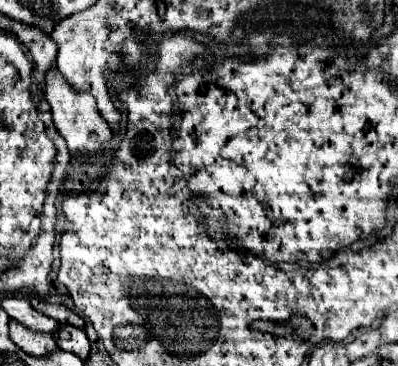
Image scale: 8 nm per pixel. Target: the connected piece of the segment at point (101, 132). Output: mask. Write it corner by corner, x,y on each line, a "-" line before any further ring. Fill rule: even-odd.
51,66
51,70
45,74
43,98
49,102
55,128
65,138
71,154
75,154
75,152
87,152
87,154
101,152
99,146
103,146
105,142
111,140
111,136
113,136
111,128
109,128
109,124
105,124
105,120
101,120
101,114
95,108
93,96
89,92
77,92
75,88
71,88
71,84
59,74
57,66

